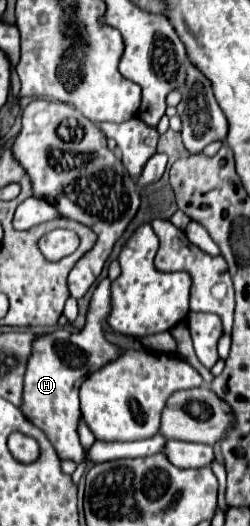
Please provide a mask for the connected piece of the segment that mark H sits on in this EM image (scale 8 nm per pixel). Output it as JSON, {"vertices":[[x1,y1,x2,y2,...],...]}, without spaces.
{"vertices":[[104,278,92,296,86,328,78,334,72,334,68,330,56,330,52,334,42,334,34,342,34,352,28,360,26,376,24,376,24,404,22,404,22,414,38,426,46,438,54,444,60,460,72,460,76,464,80,462,110,462,118,458,140,458,140,456,150,456,162,452,162,444,166,444,164,436,152,436,148,440,138,440,138,442,104,442,96,440,90,450,84,450,80,440,78,440,78,420,82,416,80,404,78,404,78,388,84,382,84,378,92,370,100,370,104,364,112,362,118,358,118,354,124,350,122,346,110,344,104,334,102,334,102,322,106,322,108,316,108,288,110,280]]}

